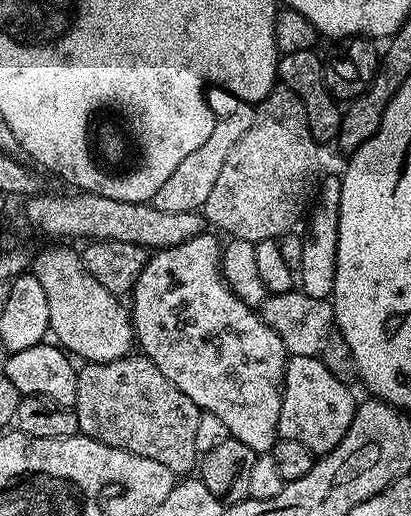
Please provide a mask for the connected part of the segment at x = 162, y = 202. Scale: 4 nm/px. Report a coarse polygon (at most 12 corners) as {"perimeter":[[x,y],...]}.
{"perimeter":[[240,103],[217,120],[150,202],[196,213],[250,131],[255,108]]}

